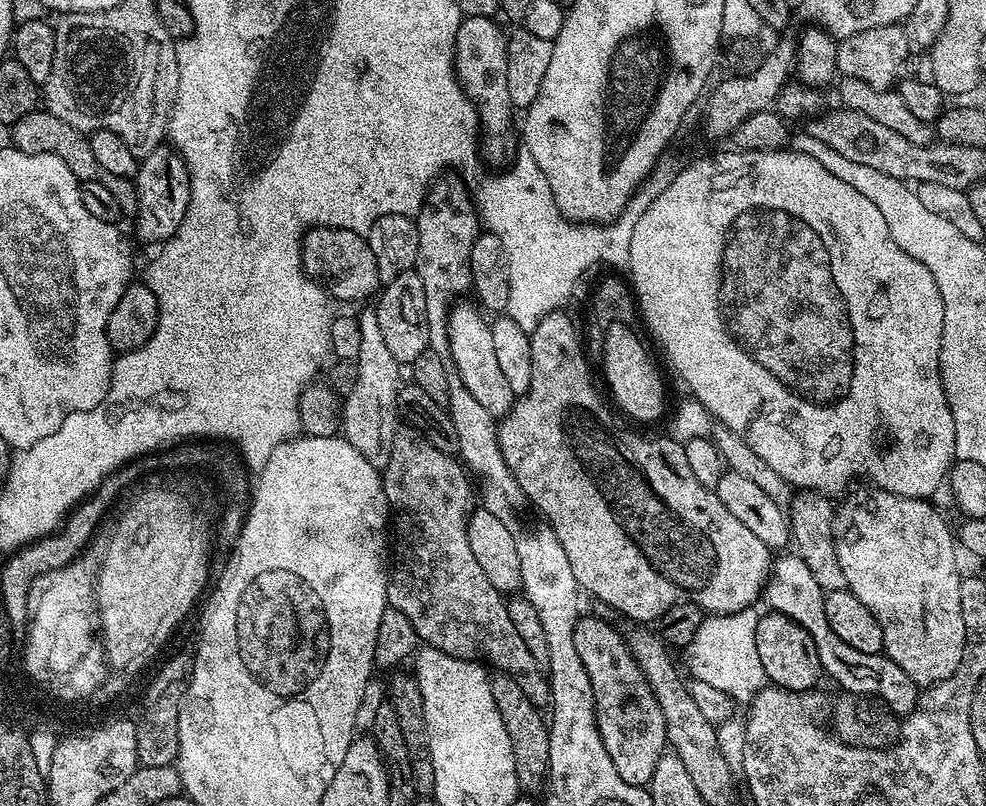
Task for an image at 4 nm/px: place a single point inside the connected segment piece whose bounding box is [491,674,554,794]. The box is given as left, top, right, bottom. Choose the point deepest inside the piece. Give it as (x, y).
(532, 748)

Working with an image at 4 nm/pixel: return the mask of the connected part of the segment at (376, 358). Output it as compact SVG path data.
M364 306L358 312L362 330L362 347L358 350L357 381L348 396L342 400L342 436L354 446L378 470L388 467L392 457L392 443L398 434L398 413L396 411L396 389L398 387L398 364L394 354L382 339L382 330L378 327L378 314L375 307Z

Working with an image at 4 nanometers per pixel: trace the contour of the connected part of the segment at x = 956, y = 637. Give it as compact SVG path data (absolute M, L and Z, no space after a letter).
M872 490L872 493L852 512L852 525L849 526L848 533L844 536L844 540L848 544L842 544L842 542L836 544L838 566L842 568L844 582L848 591L856 595L858 602L862 602L862 606L866 606L871 610L874 618L878 618L884 635L884 652L906 674L910 674L910 678L917 686L931 686L950 678L954 674L954 670L958 670L958 662L962 662L962 654L964 653L964 623L962 622L962 606L960 605L962 572L956 569L958 545L954 539L954 532L950 524L948 528L947 522L928 504L931 503L927 499L915 500L905 496L895 496L892 492Z

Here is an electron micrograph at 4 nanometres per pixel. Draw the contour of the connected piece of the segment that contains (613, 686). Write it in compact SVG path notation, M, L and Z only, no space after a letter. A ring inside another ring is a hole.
M581 615L574 626L574 646L579 665L588 674L592 686L594 704L594 723L600 731L600 740L604 744L606 754L610 754L610 762L614 762L614 770L622 777L622 782L633 784L639 788L651 785L654 766L658 766L658 758L665 755L668 735L666 722L662 718L662 710L658 710L658 698L650 690L650 682L642 674L638 662L628 648L627 639L619 636L610 625L596 616Z

